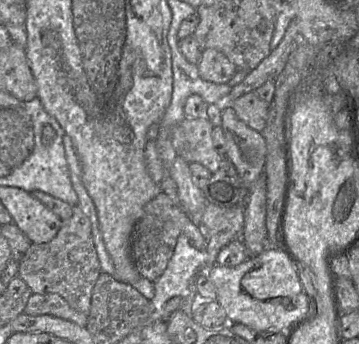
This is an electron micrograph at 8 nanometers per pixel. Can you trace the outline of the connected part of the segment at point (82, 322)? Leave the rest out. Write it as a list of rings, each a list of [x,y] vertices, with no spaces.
[[[32,293],[23,313],[31,316],[52,315],[81,327],[86,328],[87,325],[87,316],[73,309],[63,297],[56,293]]]

